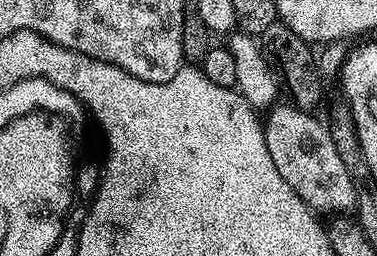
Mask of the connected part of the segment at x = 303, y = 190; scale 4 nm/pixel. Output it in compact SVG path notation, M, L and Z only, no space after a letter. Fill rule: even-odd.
M295 105L280 106L273 106L267 112L268 120L265 118L262 126L266 149L270 149L270 161L274 161L274 169L282 173L282 181L286 181L286 185L290 185L290 189L294 189L313 212L351 212L356 205L355 187L327 126L321 121L319 123L315 114L299 111Z

